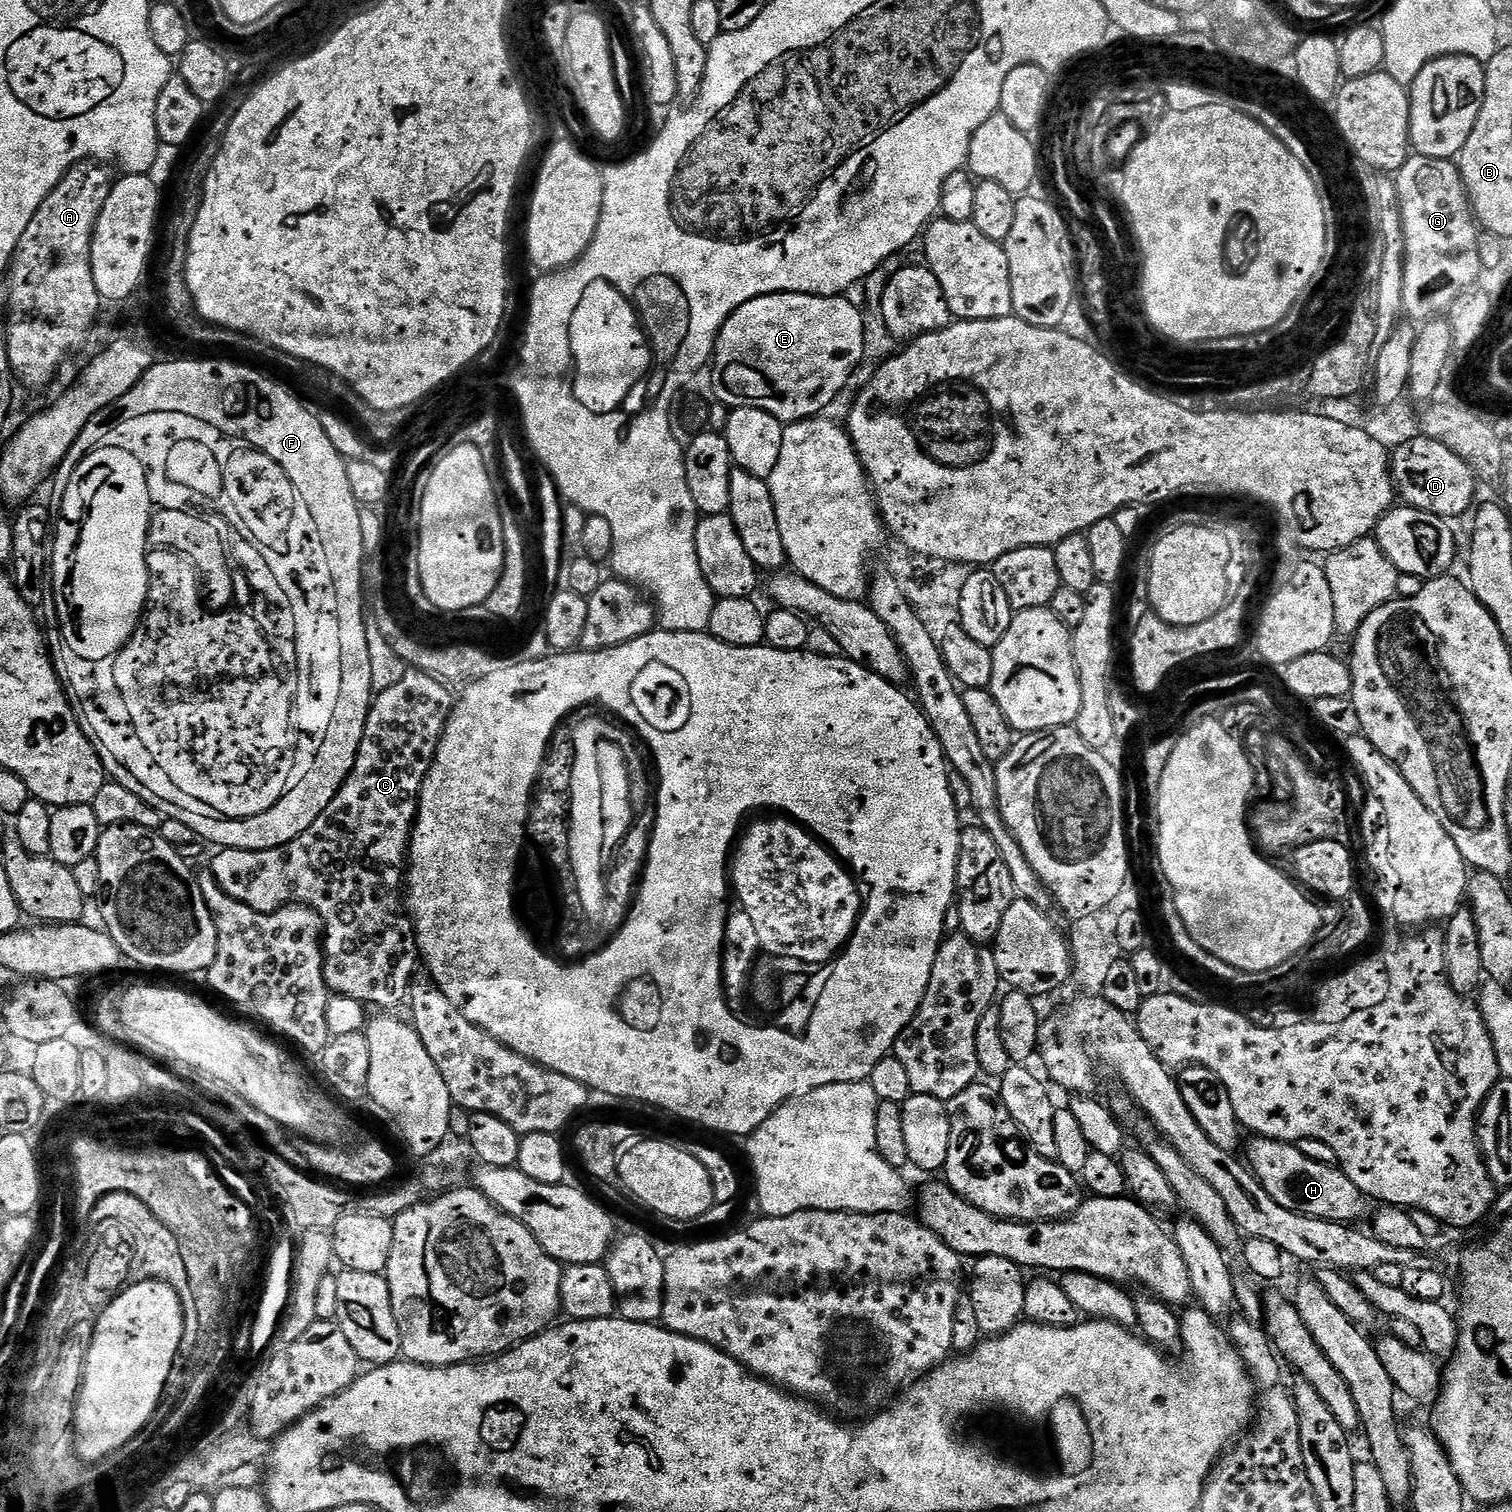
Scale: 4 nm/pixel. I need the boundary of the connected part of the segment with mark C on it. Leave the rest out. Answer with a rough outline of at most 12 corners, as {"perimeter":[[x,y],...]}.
{"perimeter":[[417,668],[375,693],[354,770],[294,842],[220,848],[259,912],[324,923],[329,993],[396,1010],[422,782],[454,707]]}

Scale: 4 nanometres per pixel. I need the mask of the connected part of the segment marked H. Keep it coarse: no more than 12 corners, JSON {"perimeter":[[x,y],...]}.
{"perimeter":[[1256,1136],[1246,1163],[1278,1206],[1360,1222],[1368,1197],[1295,1143]]}

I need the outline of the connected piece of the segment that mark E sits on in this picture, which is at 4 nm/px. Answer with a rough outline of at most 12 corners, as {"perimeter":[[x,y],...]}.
{"perimeter":[[844,294],[754,298],[720,328],[715,403],[819,417],[863,361]]}

